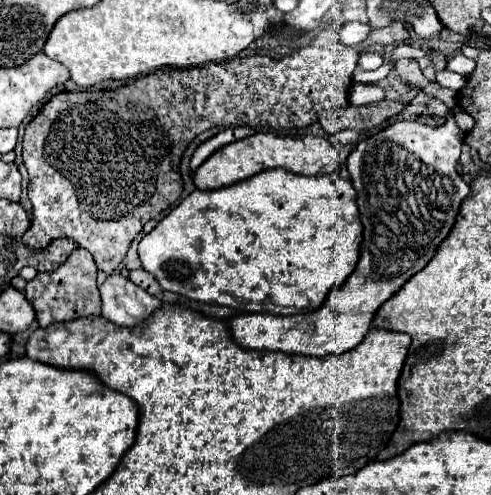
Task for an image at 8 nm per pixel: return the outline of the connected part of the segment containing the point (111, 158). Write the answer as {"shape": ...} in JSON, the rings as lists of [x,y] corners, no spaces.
{"shape":[[[335,18],[327,28],[319,30],[315,34],[315,38],[311,38],[305,44],[295,44],[293,50],[283,56],[281,60],[269,58],[269,56],[253,56],[253,58],[233,58],[227,60],[223,64],[207,64],[207,66],[199,66],[195,70],[157,70],[153,74],[147,74],[143,78],[137,78],[135,82],[127,84],[127,86],[119,86],[115,90],[95,90],[95,92],[59,92],[55,94],[41,110],[39,114],[25,126],[25,136],[23,136],[23,164],[29,172],[29,200],[33,202],[35,208],[35,218],[31,218],[31,226],[29,230],[23,234],[23,244],[29,250],[45,250],[53,240],[57,238],[73,238],[75,242],[79,242],[81,248],[85,248],[93,258],[99,270],[111,274],[123,260],[123,256],[127,254],[127,248],[131,246],[133,238],[143,230],[145,222],[159,216],[165,208],[169,208],[183,192],[183,180],[181,180],[181,172],[179,172],[179,164],[183,158],[185,148],[189,146],[189,142],[205,132],[211,130],[215,126],[261,126],[261,128],[305,128],[317,122],[317,114],[319,110],[335,110],[335,108],[345,108],[349,106],[349,92],[351,92],[351,84],[353,84],[353,70],[357,66],[357,60],[361,56],[361,48],[359,46],[345,46],[339,40],[339,30],[345,24],[343,18]]]}

